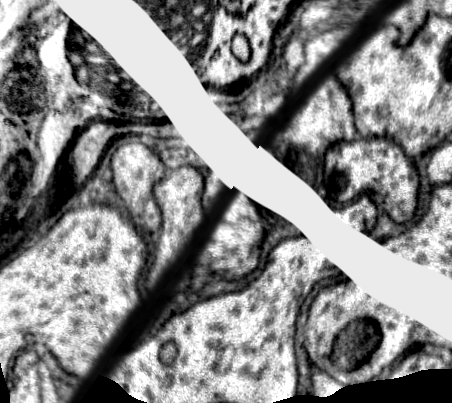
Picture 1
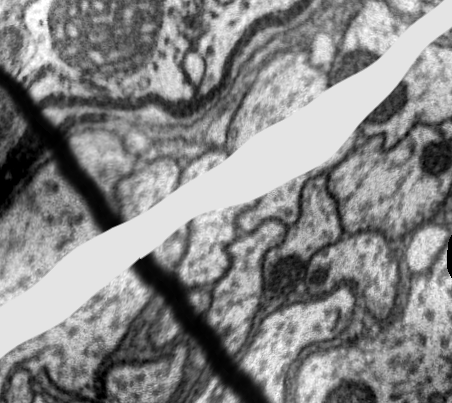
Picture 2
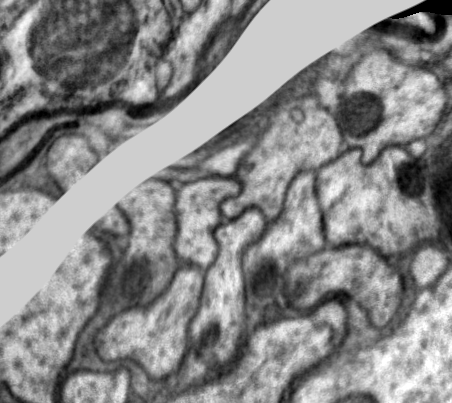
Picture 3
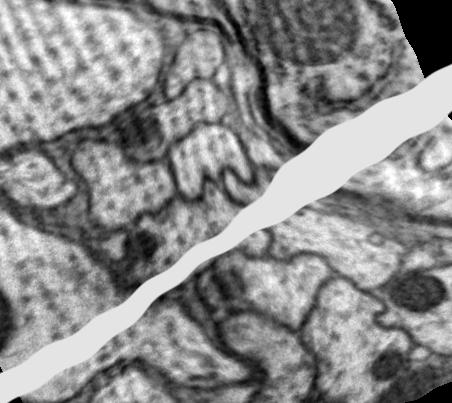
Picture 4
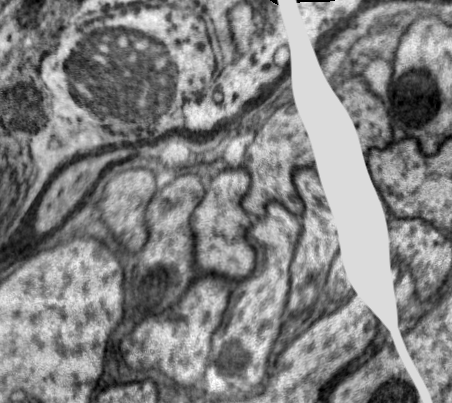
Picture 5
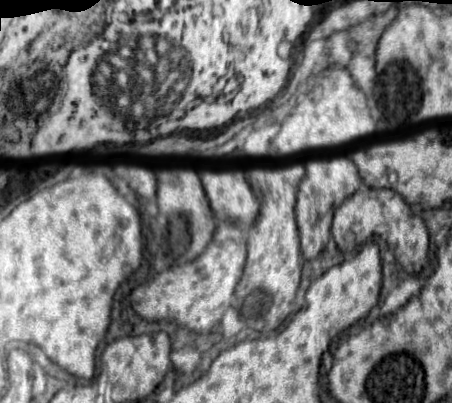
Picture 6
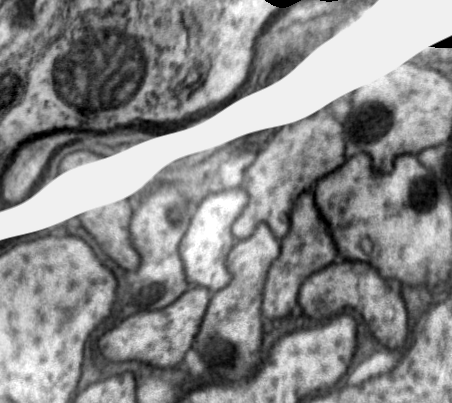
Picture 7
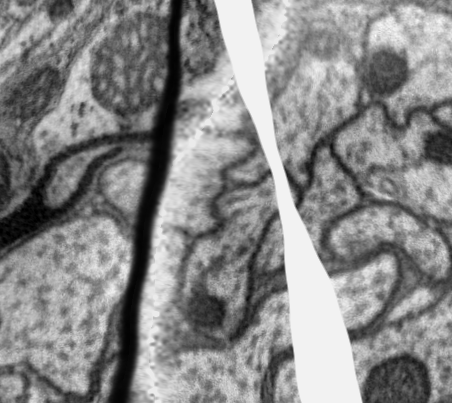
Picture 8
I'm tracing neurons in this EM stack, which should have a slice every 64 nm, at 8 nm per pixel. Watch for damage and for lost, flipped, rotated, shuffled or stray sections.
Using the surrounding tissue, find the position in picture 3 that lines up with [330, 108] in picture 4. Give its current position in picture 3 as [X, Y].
[172, 50]

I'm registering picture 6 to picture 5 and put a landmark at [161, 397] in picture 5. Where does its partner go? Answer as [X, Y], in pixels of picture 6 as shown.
[174, 347]

